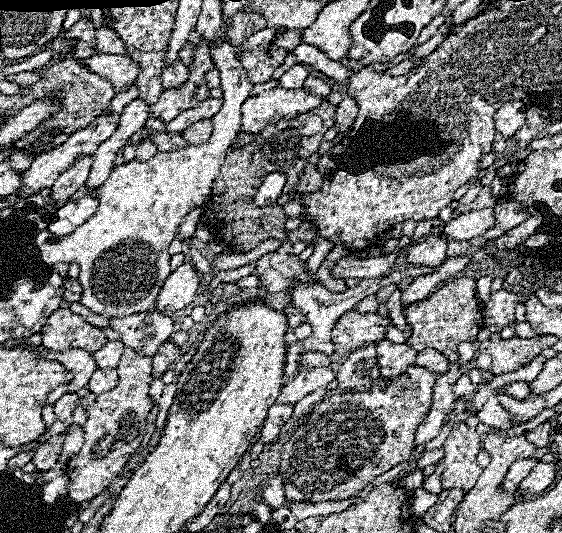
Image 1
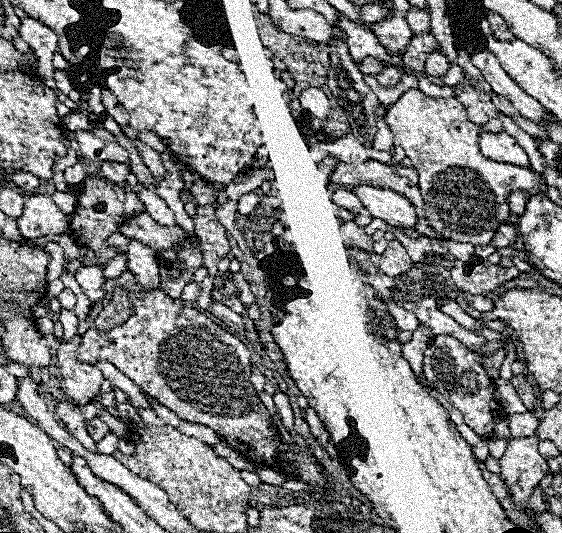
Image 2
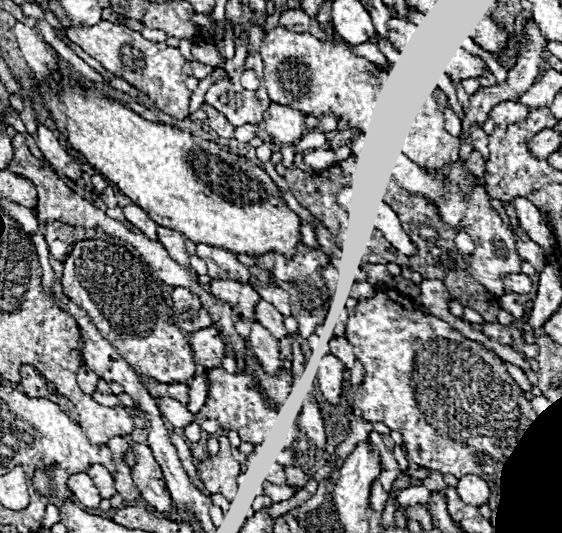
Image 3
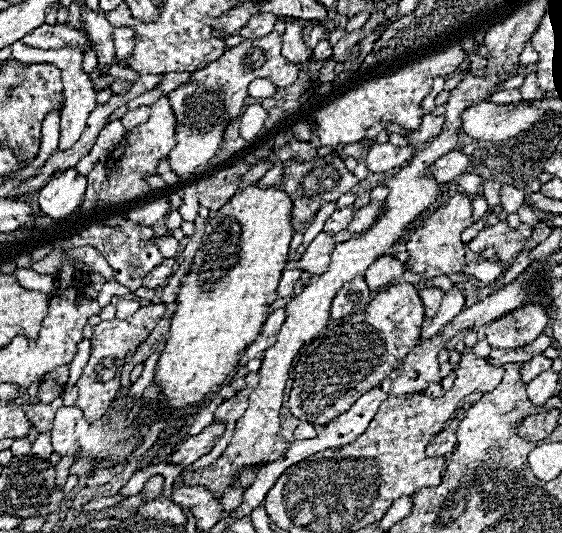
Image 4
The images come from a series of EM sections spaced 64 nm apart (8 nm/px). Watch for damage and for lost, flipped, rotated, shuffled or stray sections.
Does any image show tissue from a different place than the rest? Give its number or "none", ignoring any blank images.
none

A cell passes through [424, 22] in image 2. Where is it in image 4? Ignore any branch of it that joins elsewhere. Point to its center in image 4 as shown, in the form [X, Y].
[143, 8]

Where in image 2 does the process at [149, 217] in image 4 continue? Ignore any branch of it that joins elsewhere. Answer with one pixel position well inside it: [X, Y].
[382, 203]

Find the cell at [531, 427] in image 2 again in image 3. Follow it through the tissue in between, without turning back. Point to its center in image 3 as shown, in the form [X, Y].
[83, 11]

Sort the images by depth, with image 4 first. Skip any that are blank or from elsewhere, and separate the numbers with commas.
4, 3, 1, 2

